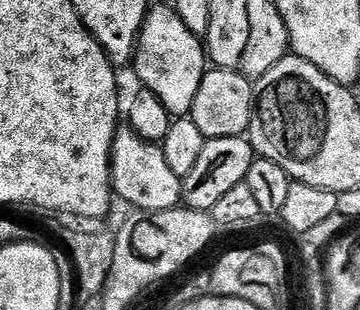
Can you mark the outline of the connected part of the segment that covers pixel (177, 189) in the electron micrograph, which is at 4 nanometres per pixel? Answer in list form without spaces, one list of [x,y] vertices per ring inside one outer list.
[[[118,128],[113,140],[113,160],[111,162],[111,184],[113,192],[137,211],[163,211],[176,209],[183,201],[182,178],[167,167],[160,144],[145,141],[134,129]]]

